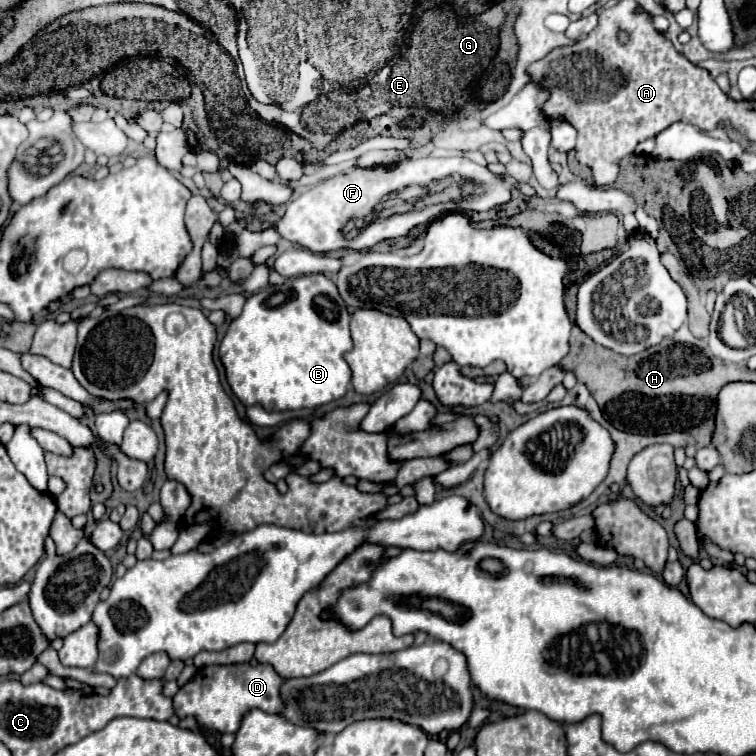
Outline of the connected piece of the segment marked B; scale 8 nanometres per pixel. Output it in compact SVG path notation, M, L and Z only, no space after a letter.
M312 273L312 275L302 275L302 277L294 277L294 279L288 279L284 281L282 285L268 285L266 289L258 291L258 293L252 293L248 299L246 299L246 305L244 305L244 311L240 317L232 319L232 323L228 325L228 331L220 343L220 361L226 369L226 381L228 385L232 387L234 395L248 407L248 405L256 405L260 403L266 411L294 411L294 409L312 409L312 407L318 407L318 405L324 405L324 403L330 403L334 399L340 399L346 389L348 389L348 383L350 383L350 367L344 359L346 351L352 349L352 339L350 339L350 331L348 331L348 311L346 311L346 305L344 305L344 299L340 297L338 289L336 289L336 283L326 277L324 273Z

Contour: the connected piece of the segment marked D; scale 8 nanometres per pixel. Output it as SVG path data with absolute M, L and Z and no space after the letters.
M210 665L196 671L196 675L174 695L174 709L178 717L194 715L206 729L220 733L236 733L244 713L262 709L266 713L280 713L280 681L286 681L272 669L272 665Z

